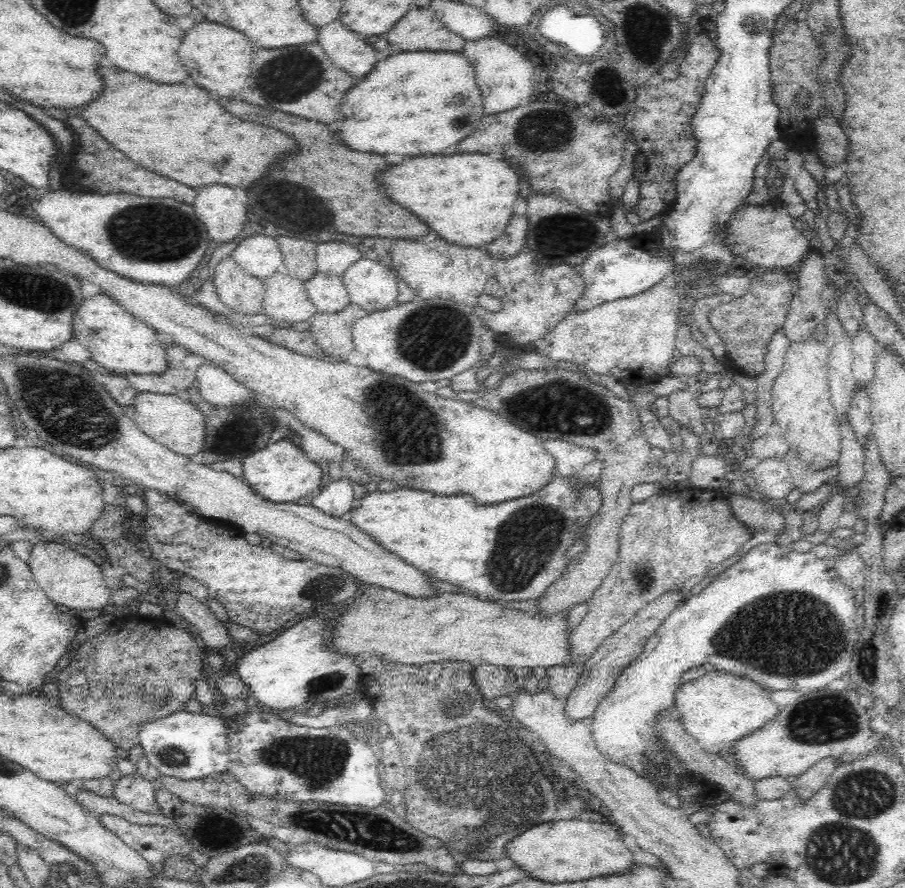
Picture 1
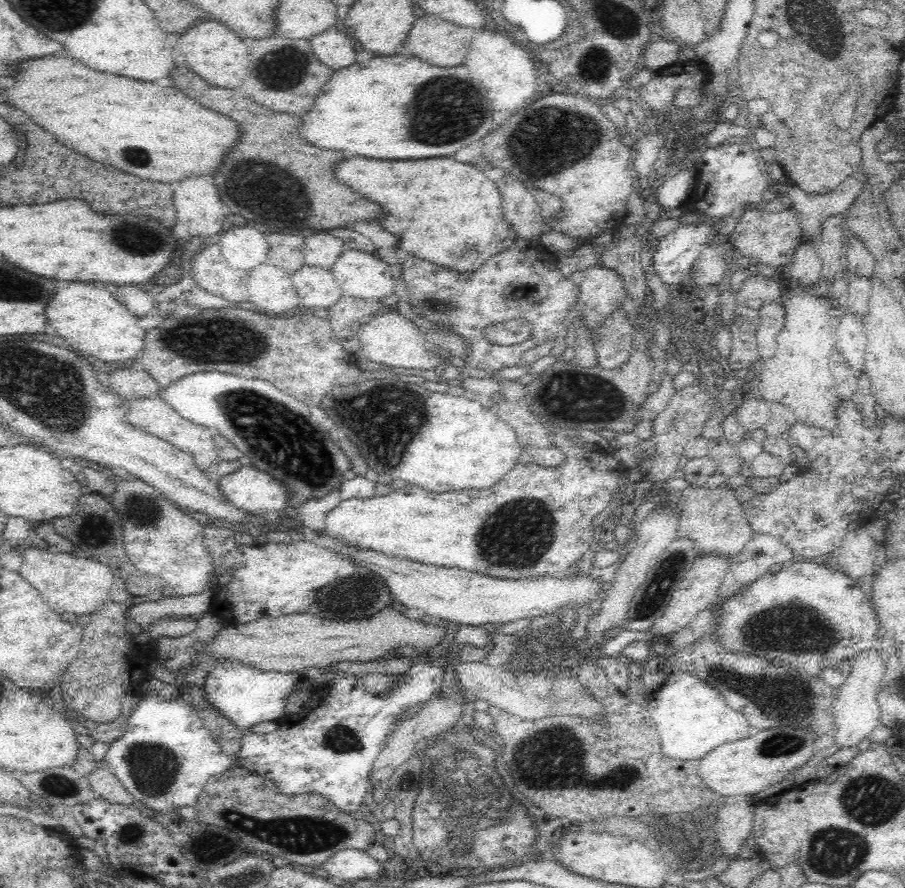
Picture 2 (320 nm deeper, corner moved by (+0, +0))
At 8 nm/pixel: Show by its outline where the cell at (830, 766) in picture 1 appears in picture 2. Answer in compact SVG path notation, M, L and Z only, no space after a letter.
M867 649L863 652L858 652L854 655L854 659L851 661L850 667L852 668L846 677L846 681L836 689L837 698L832 704L832 713L835 722L835 736L834 743L842 748L850 748L850 746L856 746L861 740L867 738L881 723L879 702L877 701L878 690L885 678L887 666L884 660L882 660L878 651L873 649Z

